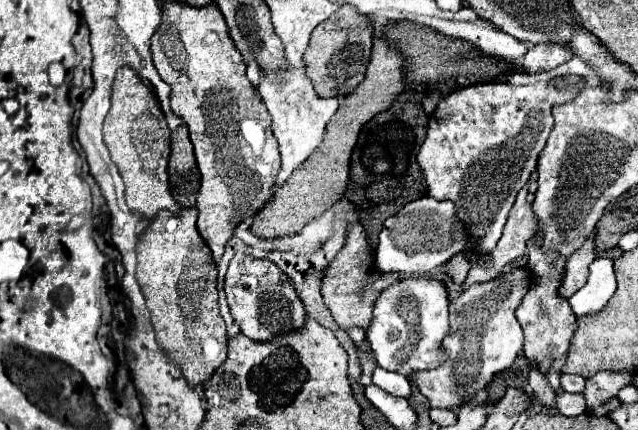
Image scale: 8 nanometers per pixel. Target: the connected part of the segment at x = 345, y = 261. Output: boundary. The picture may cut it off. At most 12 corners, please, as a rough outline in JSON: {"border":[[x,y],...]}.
{"border":[[350,229],[324,273],[322,297],[342,329],[366,329],[376,297],[366,231]]}

